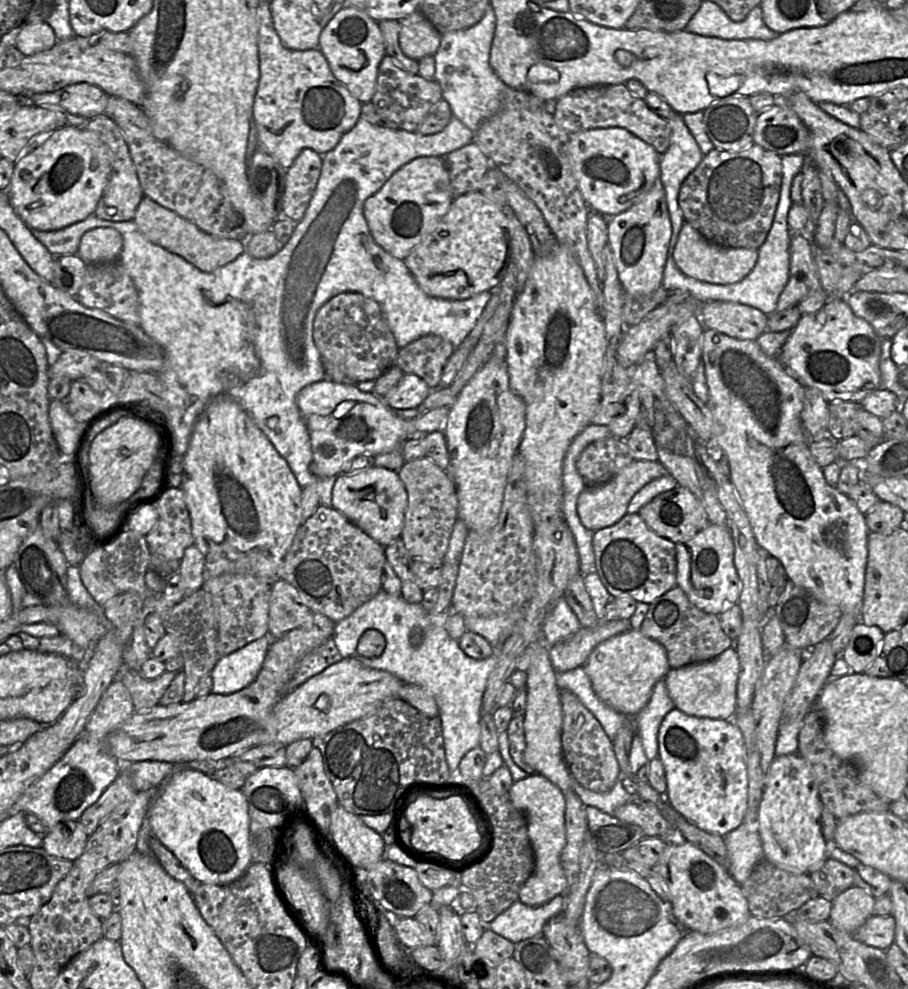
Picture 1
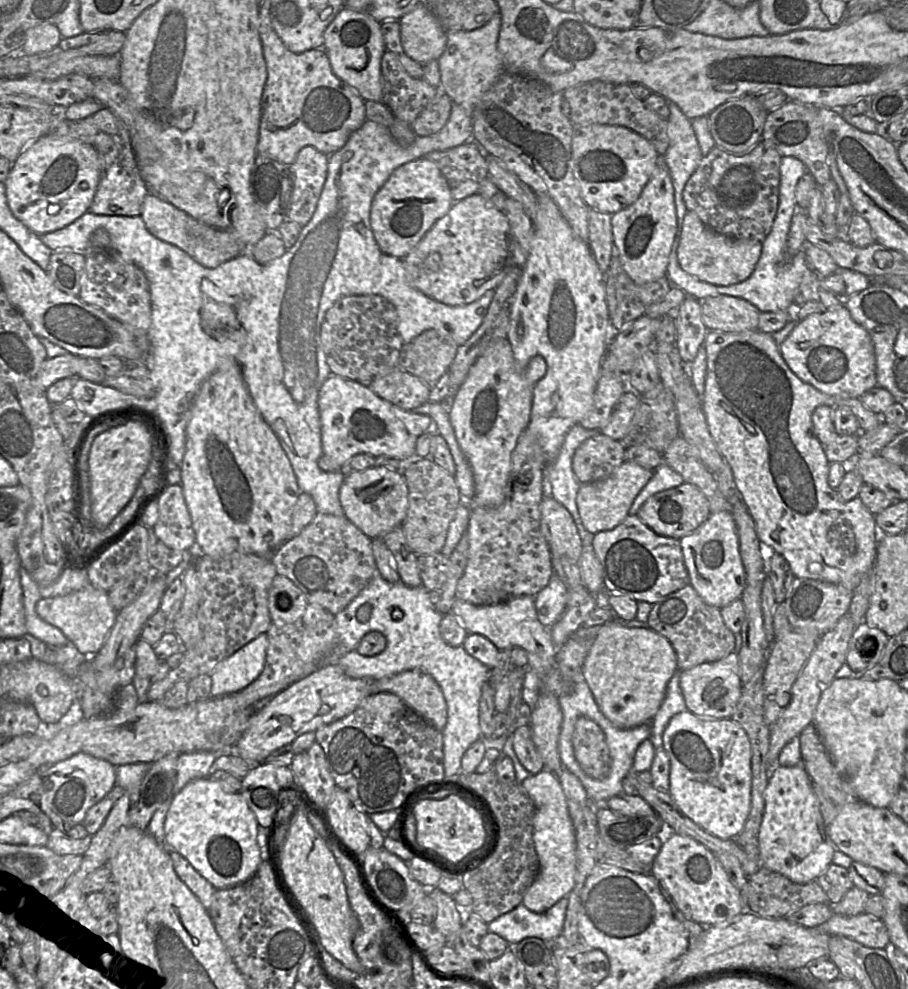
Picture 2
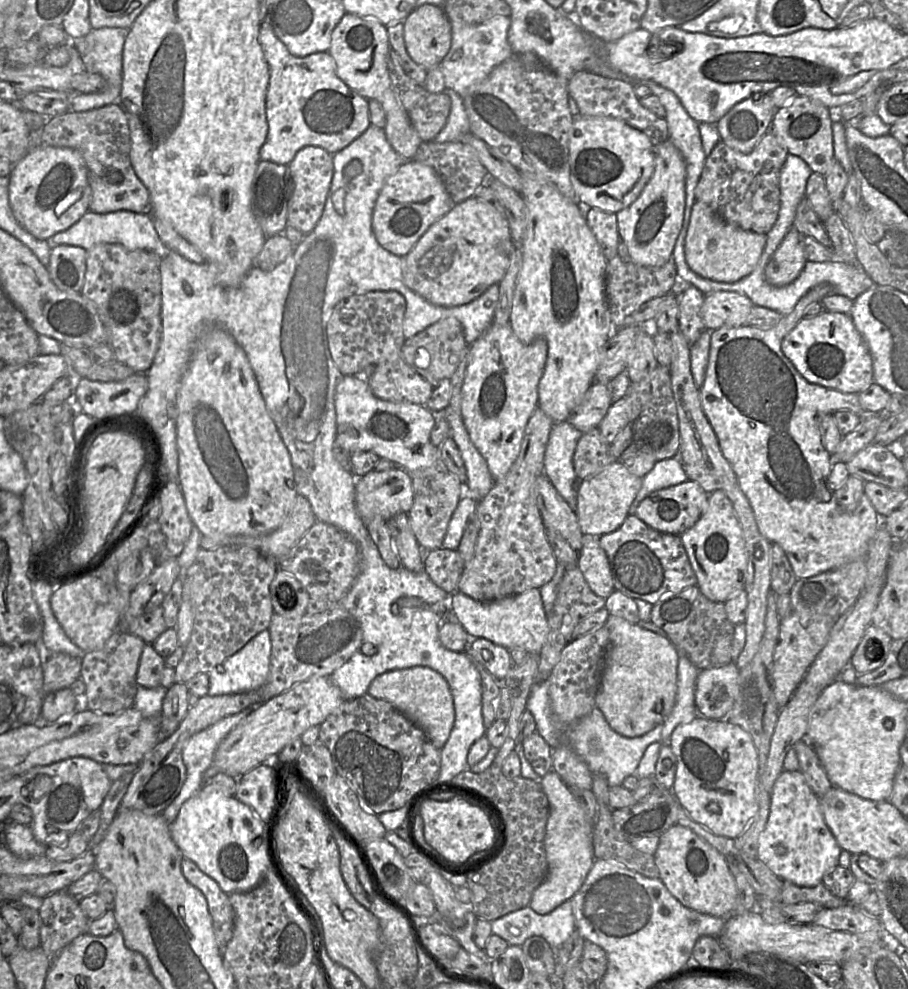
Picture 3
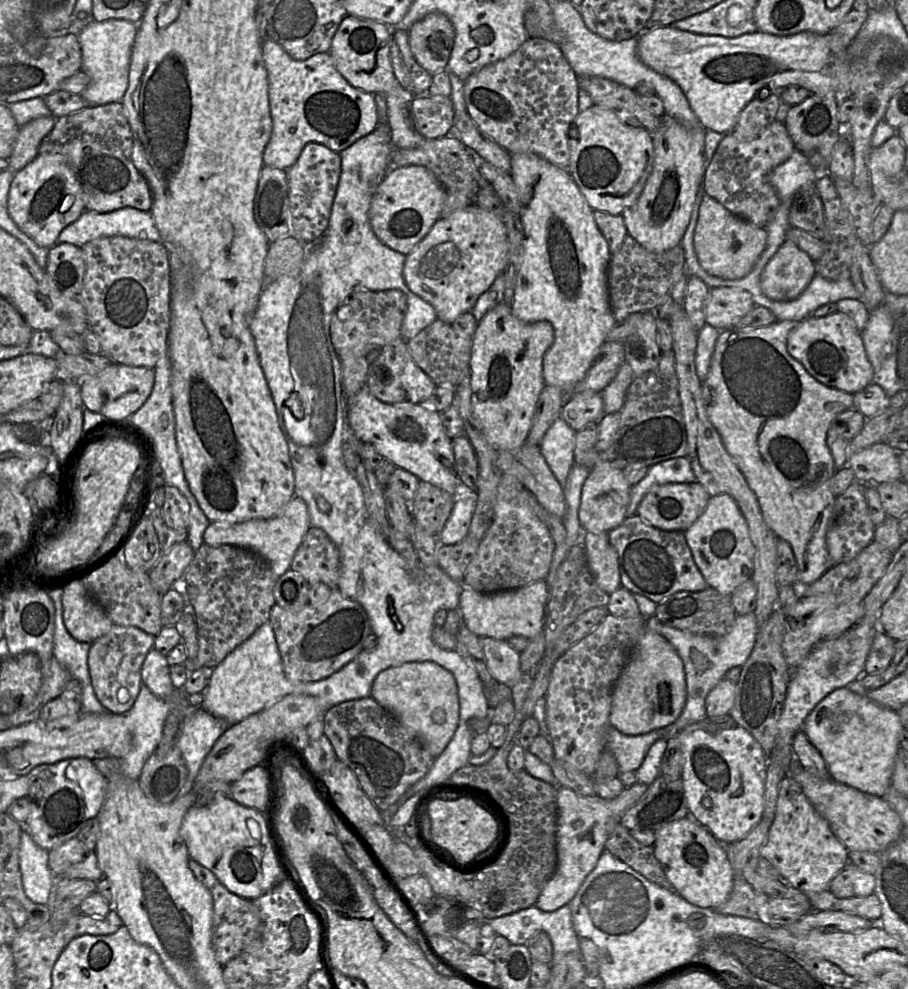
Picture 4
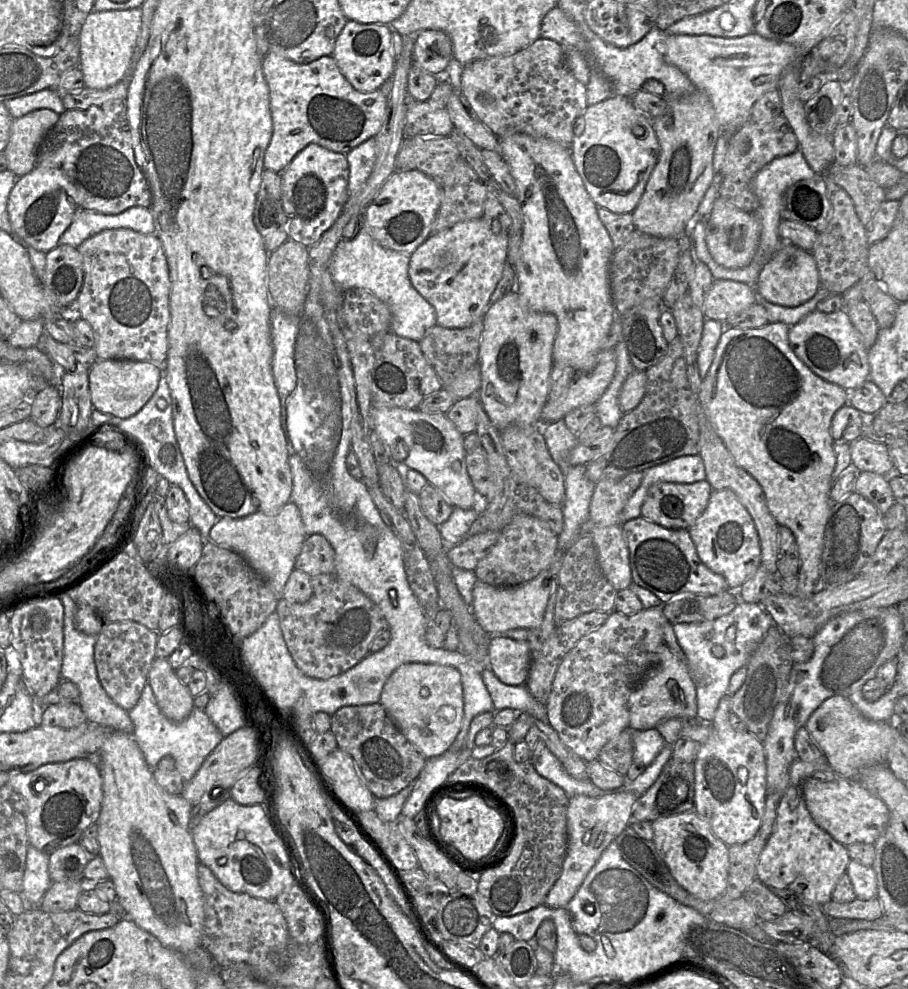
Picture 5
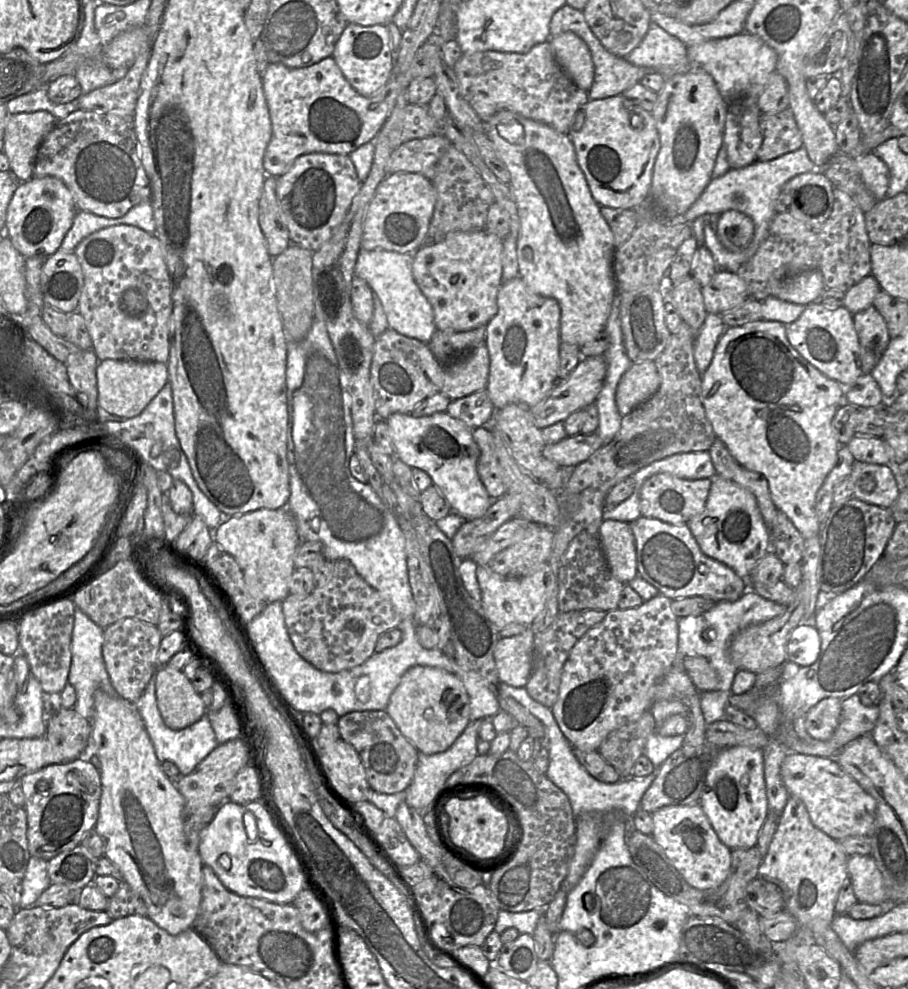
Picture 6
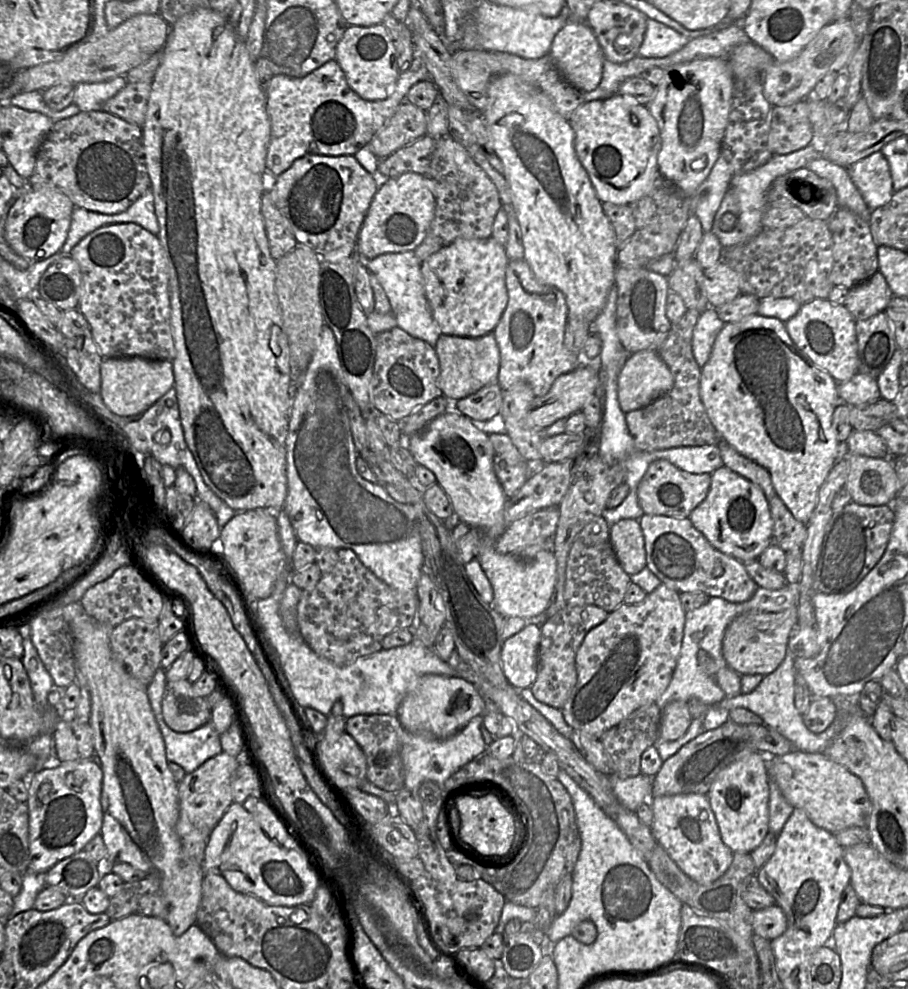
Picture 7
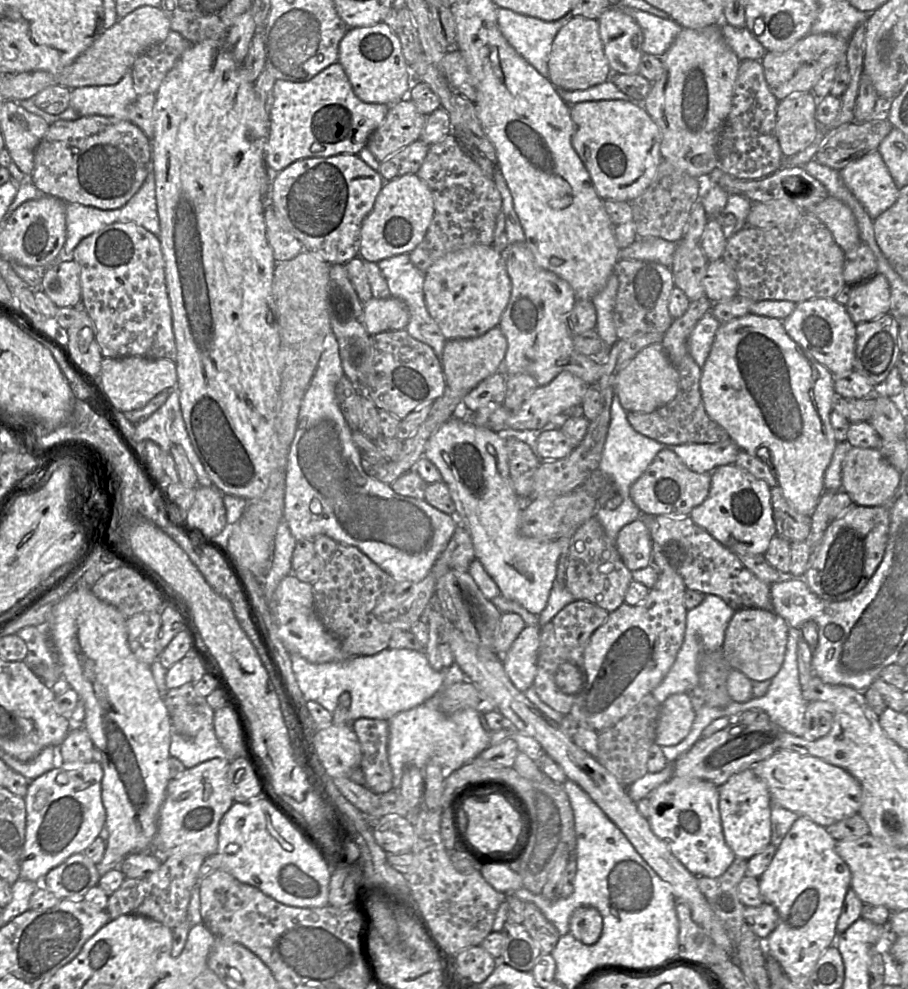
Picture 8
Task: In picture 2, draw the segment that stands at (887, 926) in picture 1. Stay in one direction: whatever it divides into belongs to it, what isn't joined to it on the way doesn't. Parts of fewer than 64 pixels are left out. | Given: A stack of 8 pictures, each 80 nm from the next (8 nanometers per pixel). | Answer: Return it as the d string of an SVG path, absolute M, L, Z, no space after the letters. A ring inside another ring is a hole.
M866 912L854 916L833 913L824 924L817 927L822 927L829 935L843 935L871 948L885 948L890 943L890 936L883 919Z

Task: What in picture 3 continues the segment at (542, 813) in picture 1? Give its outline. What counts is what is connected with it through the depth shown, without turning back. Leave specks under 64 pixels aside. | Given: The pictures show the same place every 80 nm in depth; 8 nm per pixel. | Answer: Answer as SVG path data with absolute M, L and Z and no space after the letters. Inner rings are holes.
M554 771L545 774L540 784L550 807L544 840L548 873L545 880L534 890L528 906L537 914L546 915L563 902L572 899L585 881L596 858L593 848L593 826L569 786Z

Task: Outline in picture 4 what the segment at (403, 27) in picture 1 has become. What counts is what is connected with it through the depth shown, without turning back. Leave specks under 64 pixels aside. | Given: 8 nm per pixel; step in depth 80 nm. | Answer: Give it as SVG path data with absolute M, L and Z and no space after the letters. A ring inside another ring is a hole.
M432 12L406 32L410 50L420 67L431 75L446 71L455 31L444 14Z

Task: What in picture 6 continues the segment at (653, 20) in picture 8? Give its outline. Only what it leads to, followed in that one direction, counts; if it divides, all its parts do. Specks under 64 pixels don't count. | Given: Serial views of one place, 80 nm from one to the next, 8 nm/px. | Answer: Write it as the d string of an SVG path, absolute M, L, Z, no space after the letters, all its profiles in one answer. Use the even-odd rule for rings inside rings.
M652 22L641 43L624 59L633 65L651 68L666 78L675 74L684 74L692 70L687 59L687 46L681 40L670 35Z

